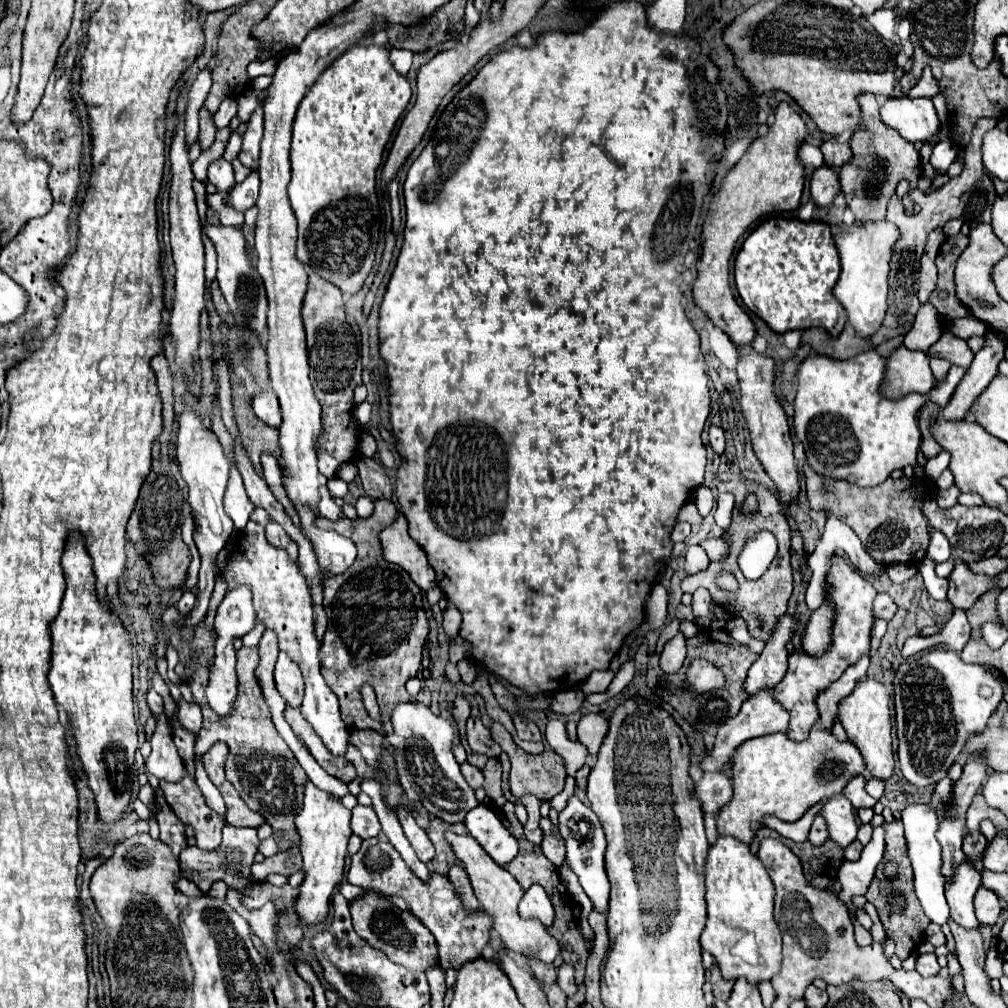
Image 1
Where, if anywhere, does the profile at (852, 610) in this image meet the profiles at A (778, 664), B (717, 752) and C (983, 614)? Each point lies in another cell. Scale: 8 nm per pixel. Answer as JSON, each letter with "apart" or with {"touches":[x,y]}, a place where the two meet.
{"A":{"touches":[785,672]},"B":{"touches":[783,707]},"C":"apart"}

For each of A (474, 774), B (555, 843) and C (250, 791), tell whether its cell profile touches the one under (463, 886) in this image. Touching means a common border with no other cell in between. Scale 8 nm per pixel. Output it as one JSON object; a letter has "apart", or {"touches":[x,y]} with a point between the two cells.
{"A":"apart","B":"apart","C":"apart"}

